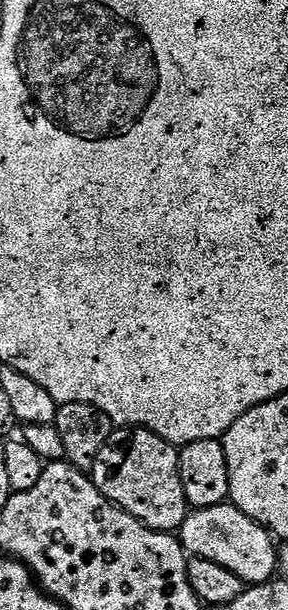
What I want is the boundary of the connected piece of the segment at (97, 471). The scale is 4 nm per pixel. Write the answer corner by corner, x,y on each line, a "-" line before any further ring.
144,427
112,430
105,449
101,449
95,468
89,474
99,492
109,502
116,503
122,511
128,511
133,517
137,517
137,521
141,521
146,527
151,527
155,531
175,533
187,520
189,508
179,476
179,451

